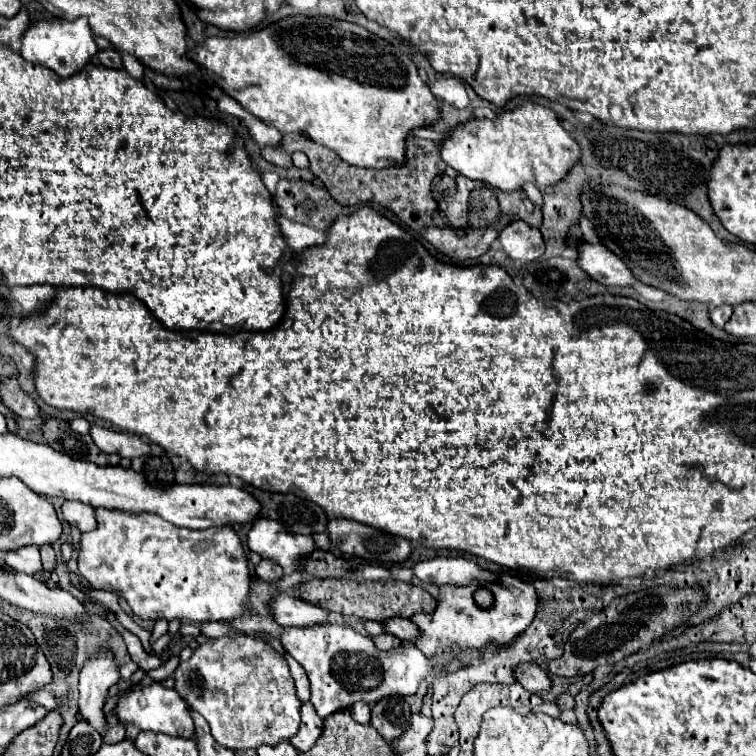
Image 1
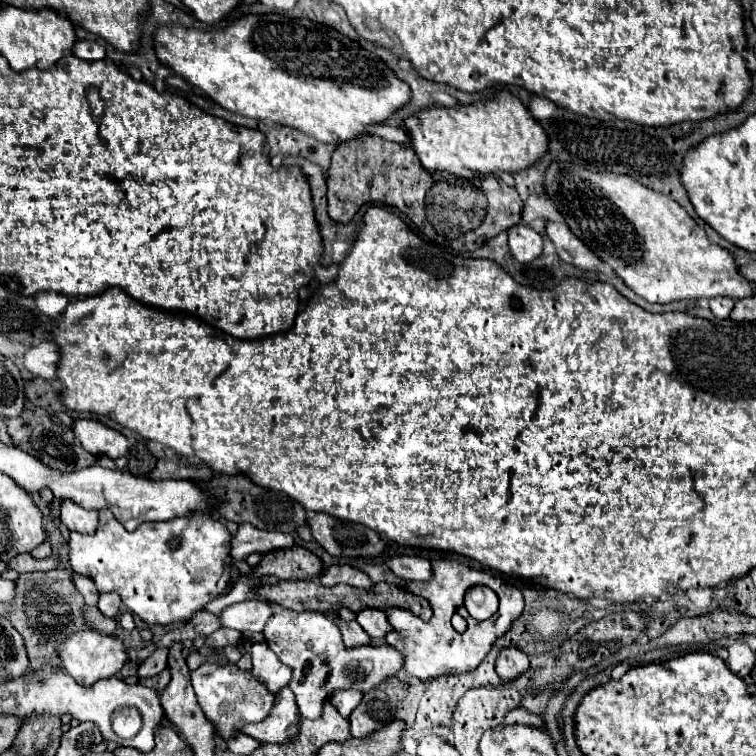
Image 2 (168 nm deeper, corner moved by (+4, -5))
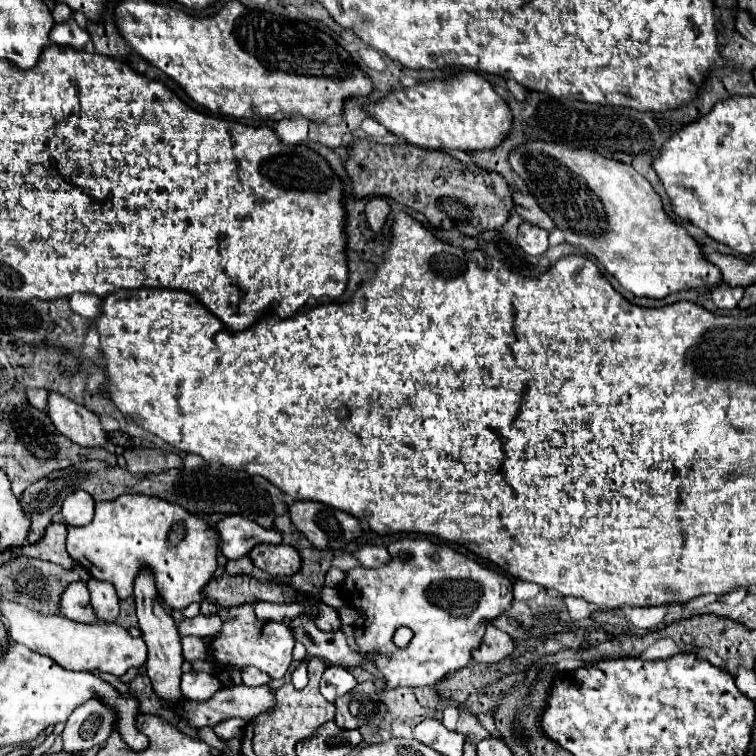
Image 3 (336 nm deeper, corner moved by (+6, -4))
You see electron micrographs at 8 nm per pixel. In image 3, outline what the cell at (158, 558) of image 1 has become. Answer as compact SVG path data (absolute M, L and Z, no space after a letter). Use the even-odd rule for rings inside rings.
M120 495L114 501L98 501L92 523L84 527L68 527L66 539L70 557L82 567L86 567L86 561L94 565L100 571L100 575L94 577L112 583L120 599L132 597L134 579L142 569L150 569L158 595L170 609L184 609L190 603L204 601L202 587L210 583L218 569L218 545L220 537L216 529L202 517L190 515L178 503L144 495ZM176 521L186 523L186 537L178 545L170 547L166 537Z

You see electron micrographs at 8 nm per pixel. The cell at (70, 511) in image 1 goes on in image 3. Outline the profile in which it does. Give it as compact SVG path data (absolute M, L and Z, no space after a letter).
M74 491L64 499L62 515L68 525L86 525L94 519L94 499L86 491Z

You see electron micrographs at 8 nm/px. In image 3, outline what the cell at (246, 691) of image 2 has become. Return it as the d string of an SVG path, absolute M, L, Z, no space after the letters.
M188 671L182 675L182 693L186 695L186 699L202 703L214 697L216 691L220 691L224 687L224 683L210 675L210 673L198 673L198 671Z

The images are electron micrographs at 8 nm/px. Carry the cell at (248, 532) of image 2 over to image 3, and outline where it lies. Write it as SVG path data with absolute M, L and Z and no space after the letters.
M230 515L222 519L216 525L216 531L220 535L220 553L228 559L240 559L248 555L258 543L282 543L282 533L274 529L264 529L240 515Z

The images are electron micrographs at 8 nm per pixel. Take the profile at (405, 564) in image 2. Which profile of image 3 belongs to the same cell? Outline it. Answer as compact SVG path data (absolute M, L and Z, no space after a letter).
M364 545L354 555L364 567L370 567L370 569L384 567L390 561L390 553L386 551L386 547L376 547L376 545Z

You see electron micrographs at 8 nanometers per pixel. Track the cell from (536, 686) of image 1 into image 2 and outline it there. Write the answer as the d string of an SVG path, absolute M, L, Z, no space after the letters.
M514 646L500 650L500 654L496 658L496 672L502 682L510 682L516 676L524 674L528 670L528 666L530 666L528 656Z

